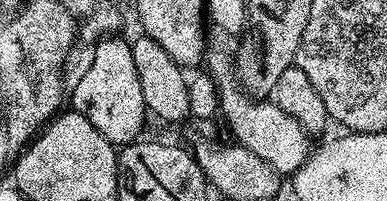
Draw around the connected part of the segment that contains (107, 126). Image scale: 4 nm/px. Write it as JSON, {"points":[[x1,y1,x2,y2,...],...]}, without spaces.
{"points":[[111,34,95,44,100,43,91,56,91,65,80,74,75,89,69,92,70,107,89,118,108,142,116,146,136,143,143,123,149,120,145,94,141,94,141,82,137,82,137,66,133,66,131,45,121,36]]}

